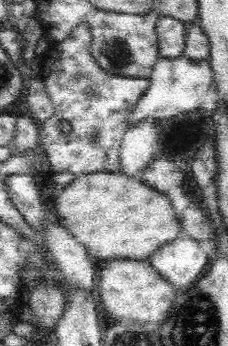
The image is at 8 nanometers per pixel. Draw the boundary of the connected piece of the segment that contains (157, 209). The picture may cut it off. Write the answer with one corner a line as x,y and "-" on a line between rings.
99,171
77,177
65,191
57,193
53,209
61,223
97,259
149,261
161,247
181,237
181,215
173,209
167,193
159,193
127,173

